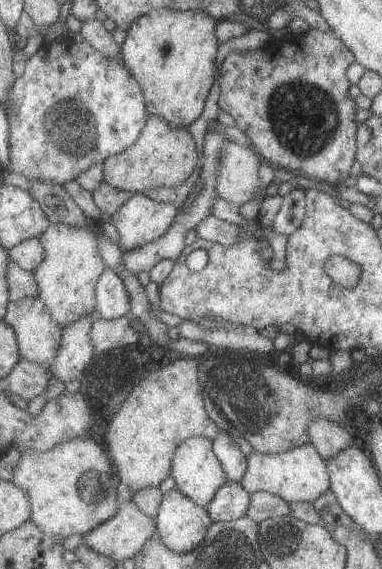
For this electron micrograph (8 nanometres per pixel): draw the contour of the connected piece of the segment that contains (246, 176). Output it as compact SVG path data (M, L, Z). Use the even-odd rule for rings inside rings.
M231 142L222 154L220 161L221 175L218 190L221 197L245 205L249 201L261 200L265 195L262 191L263 157L255 150L242 144Z

